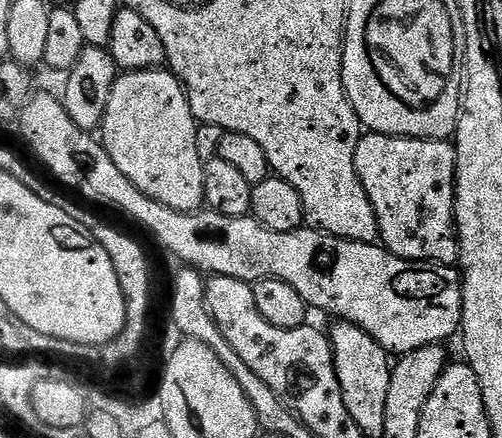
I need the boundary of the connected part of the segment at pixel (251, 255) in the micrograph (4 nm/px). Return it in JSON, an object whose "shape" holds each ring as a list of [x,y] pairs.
{"shape":[[[32,93],[23,104],[17,125],[24,140],[31,145],[32,152],[65,185],[79,190],[80,196],[91,202],[120,206],[133,221],[140,222],[173,257],[180,258],[183,264],[204,275],[220,274],[252,284],[260,282],[262,278],[281,280],[289,284],[289,288],[297,288],[297,292],[301,292],[301,300],[305,300],[312,311],[324,310],[332,314],[332,319],[348,322],[369,332],[369,336],[373,336],[373,340],[377,340],[377,344],[381,344],[381,348],[391,356],[402,356],[426,346],[438,346],[446,343],[446,338],[454,334],[456,337],[460,333],[463,325],[463,280],[455,266],[441,266],[438,262],[410,262],[408,258],[391,254],[382,245],[350,242],[314,228],[273,232],[250,216],[230,218],[206,208],[186,214],[169,208],[138,190],[121,172],[121,168],[113,164],[102,141],[94,133],[77,128],[77,124],[69,120],[69,112],[56,95],[54,98],[51,94]]]}

